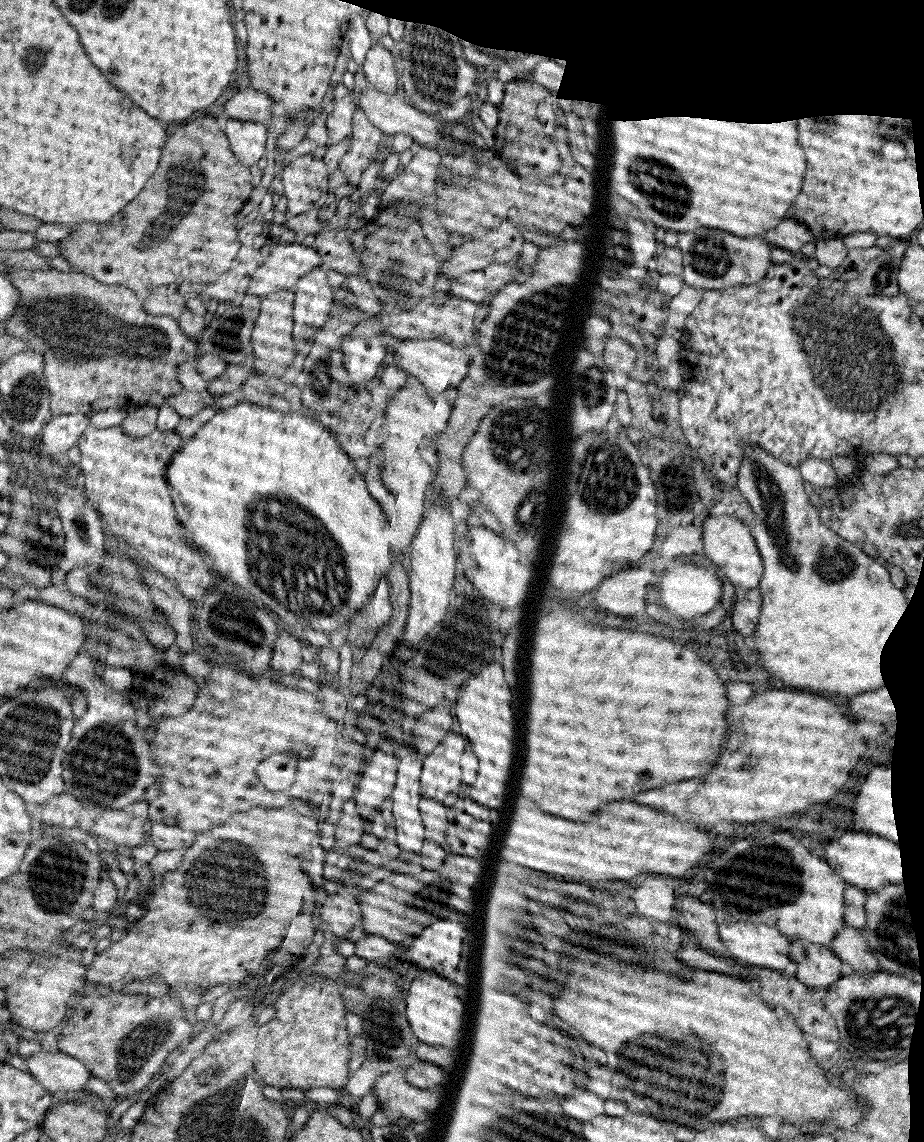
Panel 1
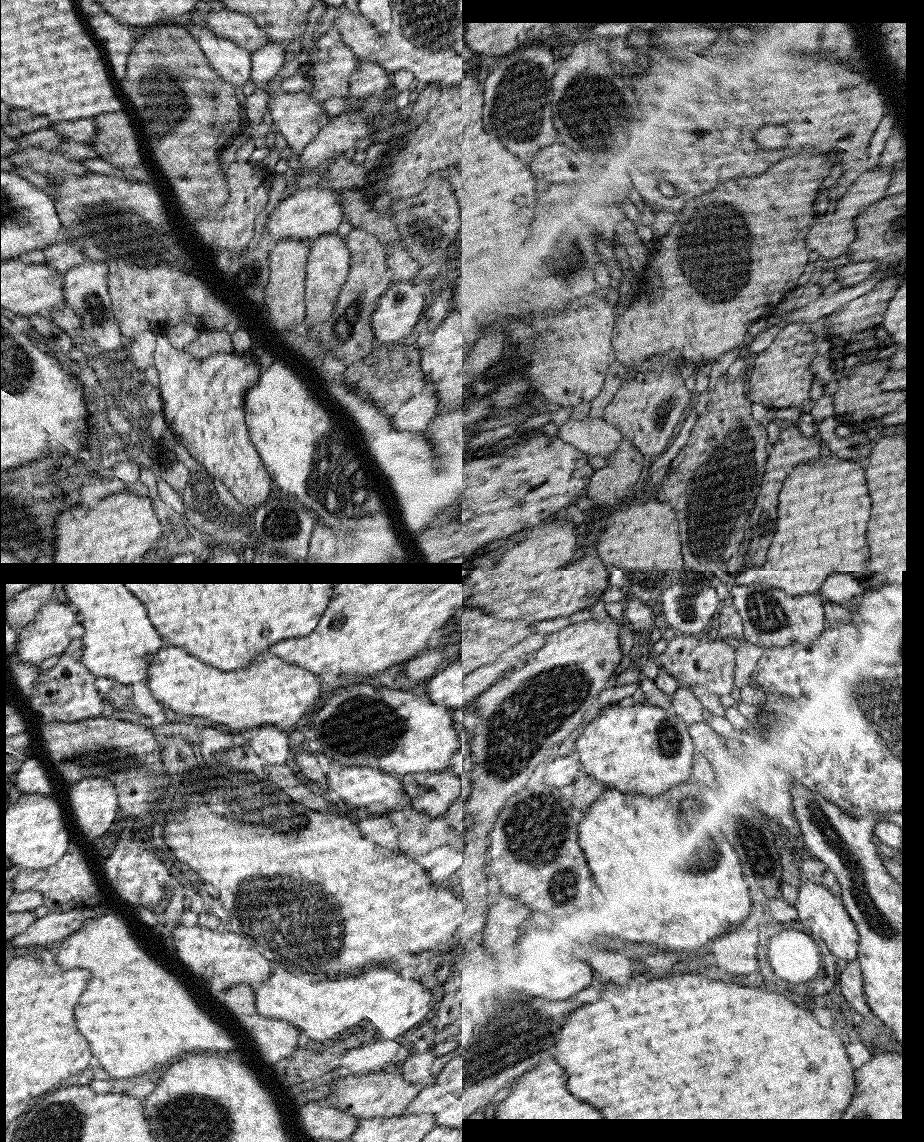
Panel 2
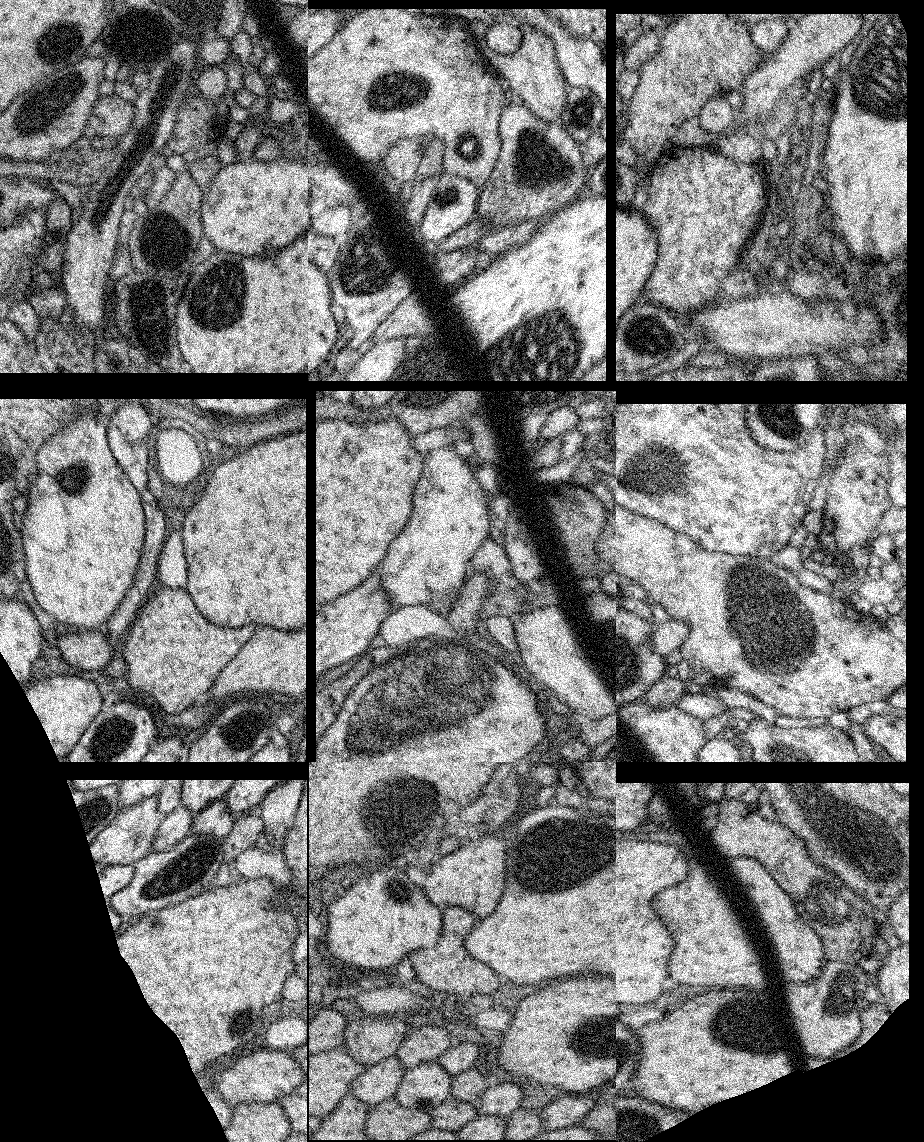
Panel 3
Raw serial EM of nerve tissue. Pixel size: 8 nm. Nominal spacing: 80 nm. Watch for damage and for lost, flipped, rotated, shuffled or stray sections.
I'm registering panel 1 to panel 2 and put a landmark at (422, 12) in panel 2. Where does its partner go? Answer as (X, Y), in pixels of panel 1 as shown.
(423, 84)

